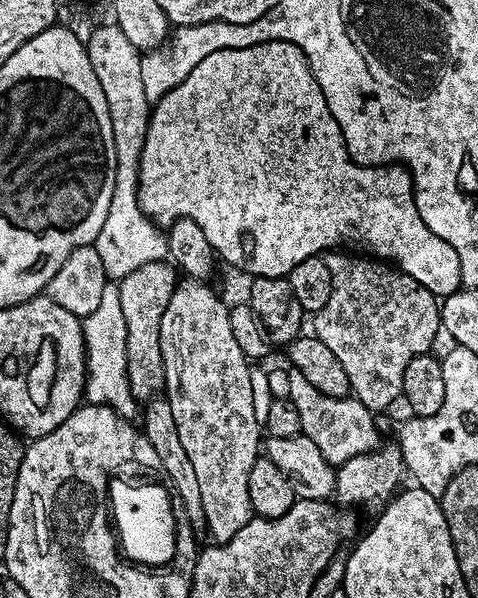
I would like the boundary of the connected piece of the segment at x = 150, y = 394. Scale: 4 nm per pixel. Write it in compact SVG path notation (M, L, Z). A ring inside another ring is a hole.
M161 260L147 262L117 284L119 306L123 306L123 318L127 318L127 382L131 386L131 394L139 402L158 399L165 391L165 363L163 350L159 346L159 322L163 318L163 310L167 310L167 302L171 302L171 294L177 289L178 279L178 269L172 263Z

